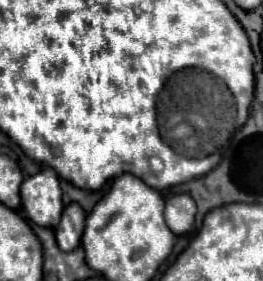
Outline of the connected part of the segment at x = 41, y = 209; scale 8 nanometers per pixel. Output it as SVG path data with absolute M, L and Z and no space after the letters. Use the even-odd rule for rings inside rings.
M44 168L22 182L22 206L34 224L46 228L58 226L64 206L58 174L52 168Z

